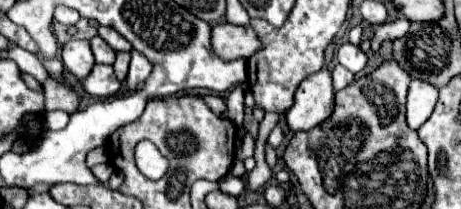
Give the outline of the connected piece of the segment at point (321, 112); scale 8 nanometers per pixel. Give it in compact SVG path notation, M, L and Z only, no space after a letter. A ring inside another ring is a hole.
M330 68L308 76L300 82L294 98L294 106L286 112L286 122L292 132L312 130L328 120L334 112L334 88Z

